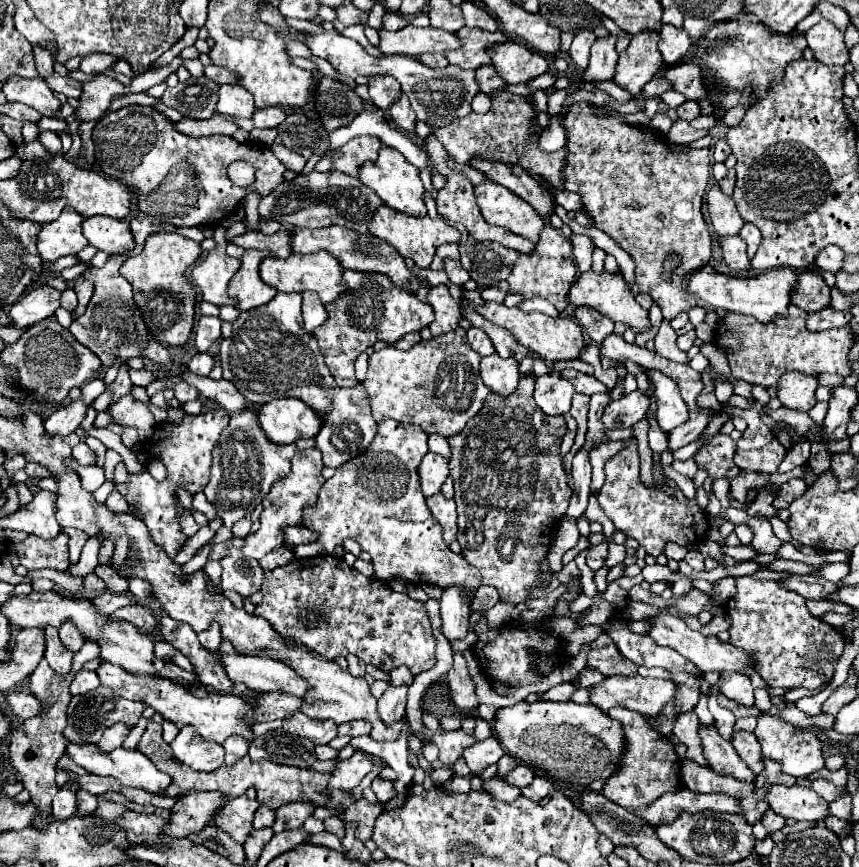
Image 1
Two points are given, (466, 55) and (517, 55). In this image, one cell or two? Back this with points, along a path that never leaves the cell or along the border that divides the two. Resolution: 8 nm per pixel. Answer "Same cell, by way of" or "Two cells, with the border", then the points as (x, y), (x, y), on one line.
Two cells, with the border (491, 64), (490, 56), (487, 54), (489, 46), (500, 44), (509, 41), (513, 38)

